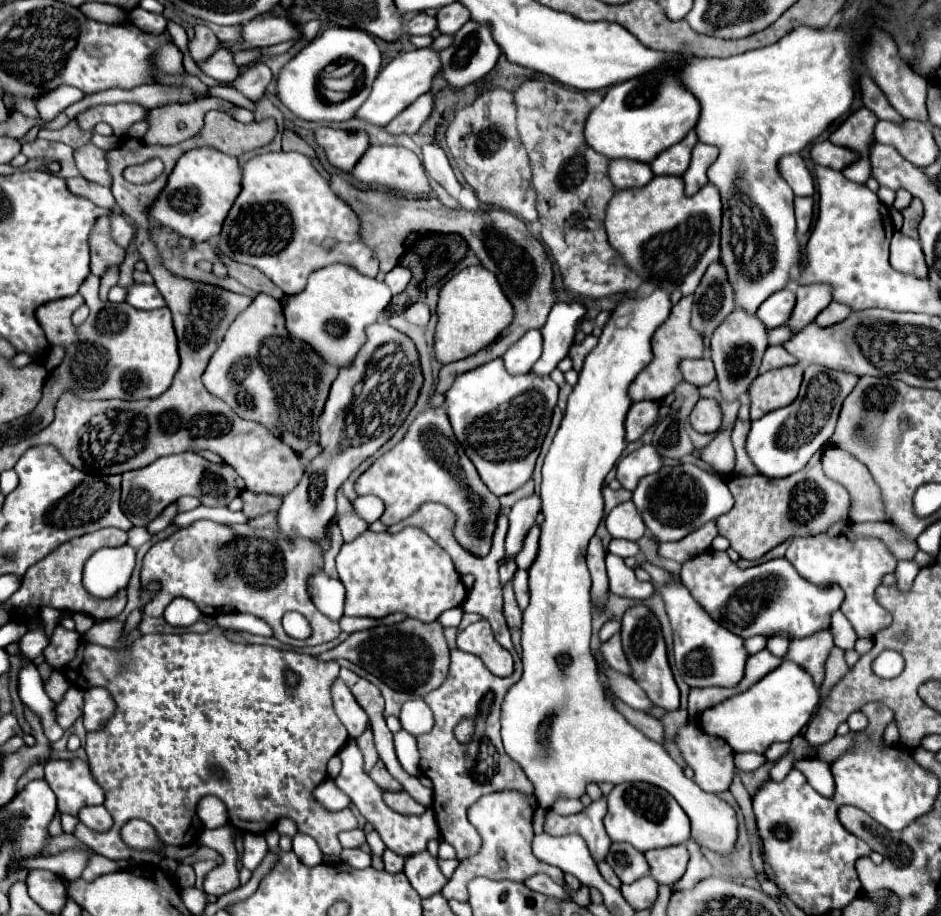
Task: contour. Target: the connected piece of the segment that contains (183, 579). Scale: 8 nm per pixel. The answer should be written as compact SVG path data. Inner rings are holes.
M274 511L264 513L244 525L196 521L152 545L144 555L140 579L144 585L158 581L160 593L144 607L144 613L148 617L162 617L172 599L186 597L210 617L232 611L252 613L272 625L276 639L295 648L316 646L337 638L340 635L338 623L322 615L306 593L308 577L324 563L322 553L304 537L288 539L276 525L276 515ZM286 611L298 611L310 621L312 634L309 638L298 640L284 633L282 615Z

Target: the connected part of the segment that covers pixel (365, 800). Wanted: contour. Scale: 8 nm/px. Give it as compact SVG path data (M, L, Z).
M350 739L340 749L338 755L342 759L342 771L334 779L336 785L350 797L350 801L356 805L356 809L362 813L362 817L366 817L366 823L372 825L372 829L380 835L388 849L392 849L394 853L398 853L402 857L412 857L412 855L416 855L420 851L426 851L428 841L440 839L438 823L436 823L436 817L434 817L434 811L432 809L426 809L426 813L422 813L422 815L400 815L400 813L392 811L382 801L382 789L362 769L362 755L360 755L354 739Z

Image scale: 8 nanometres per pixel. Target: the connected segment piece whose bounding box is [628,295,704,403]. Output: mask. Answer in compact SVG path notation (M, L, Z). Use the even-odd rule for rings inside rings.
M692 295L688 297L682 297L670 311L668 319L664 321L664 325L660 325L652 337L652 361L646 365L646 369L642 369L638 373L638 377L632 381L630 389L628 389L628 395L634 403L638 401L658 401L662 397L666 397L672 387L676 387L676 383L680 383L682 375L680 375L680 369L678 369L678 363L680 359L684 357L690 357L690 359L698 359L702 357L702 351L704 351L704 343L702 343L702 337L692 331L688 319L690 319L690 309L692 309Z

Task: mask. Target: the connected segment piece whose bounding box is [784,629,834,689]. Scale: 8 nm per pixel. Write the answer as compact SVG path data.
M818 631L812 637L804 637L804 639L792 639L788 653L784 655L784 661L792 661L798 663L800 667L804 667L804 671L808 671L814 679L814 685L820 689L822 681L824 681L824 661L830 653L830 649L834 647L832 641L832 633L826 631Z

